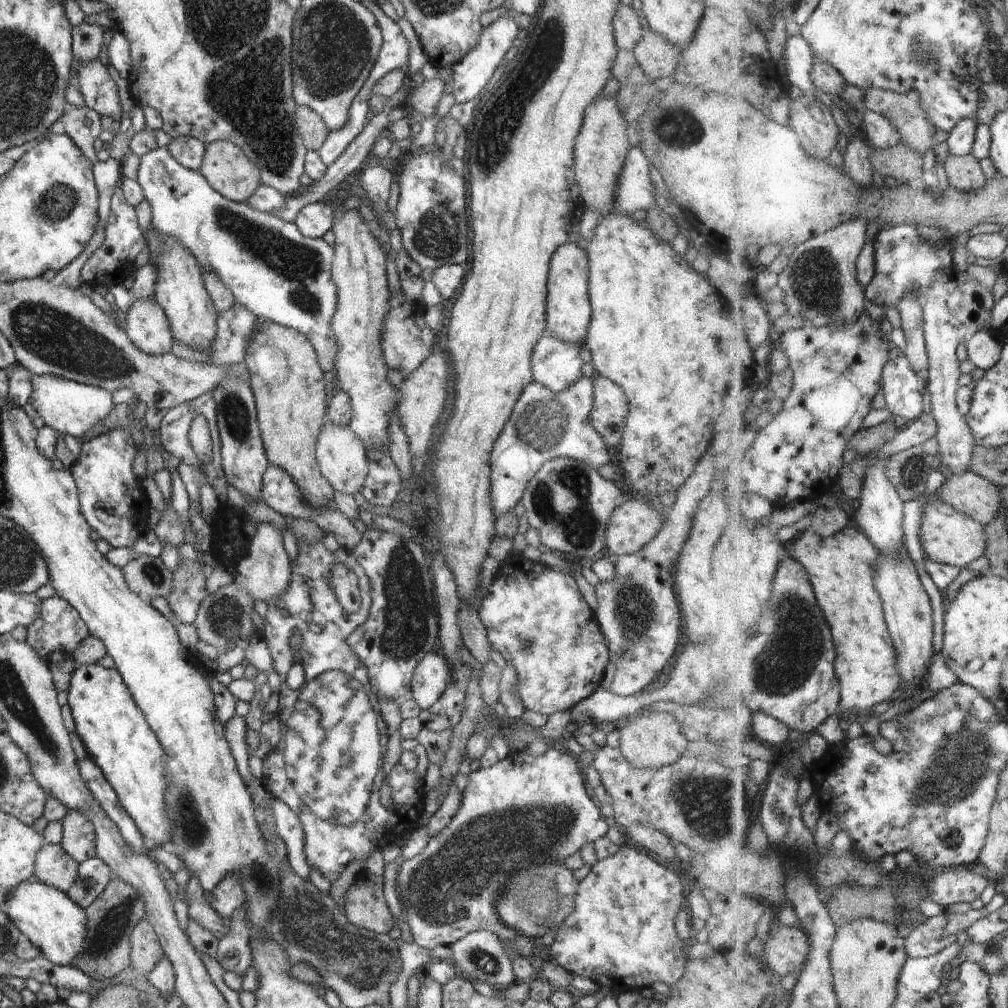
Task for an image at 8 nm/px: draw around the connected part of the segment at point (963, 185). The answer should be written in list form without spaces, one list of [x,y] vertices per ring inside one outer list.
[[[972,152],[966,156],[950,155],[944,162],[949,172],[951,186],[961,191],[977,191],[987,186],[989,178],[981,160]]]

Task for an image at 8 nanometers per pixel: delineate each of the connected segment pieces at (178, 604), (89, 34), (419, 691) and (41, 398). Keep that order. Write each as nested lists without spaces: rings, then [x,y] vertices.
[[[185,542],[177,550],[181,564],[172,572],[173,587],[165,599],[180,622],[194,624],[199,604],[208,596],[205,590],[207,572],[200,567],[192,543]]]
[[[90,20],[72,27],[71,35],[74,60],[71,66],[73,76],[71,81],[75,81],[75,68],[82,61],[98,59],[98,54],[100,54],[100,50],[104,44],[103,29],[105,28],[98,28]]]
[[[439,651],[427,653],[416,665],[410,681],[411,698],[421,710],[430,708],[442,696],[451,677],[451,666]]]
[[[30,373],[31,395],[29,403],[42,416],[45,424],[57,430],[60,435],[70,434],[82,438],[94,424],[104,424],[104,419],[115,407],[112,395],[102,387],[85,385],[75,380],[56,375],[37,375]]]

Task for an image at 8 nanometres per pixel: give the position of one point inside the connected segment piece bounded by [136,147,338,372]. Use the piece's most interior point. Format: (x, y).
(277, 273)

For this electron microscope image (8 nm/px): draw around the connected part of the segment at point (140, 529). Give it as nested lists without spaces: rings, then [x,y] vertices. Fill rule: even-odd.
[[[116,427],[81,445],[80,456],[68,469],[77,484],[81,513],[91,530],[96,530],[108,547],[114,549],[132,548],[136,539],[144,533],[147,527],[145,518],[147,516],[146,502],[148,501],[145,490],[141,487],[143,480],[132,471],[134,456],[138,452],[134,439],[128,429]]]

